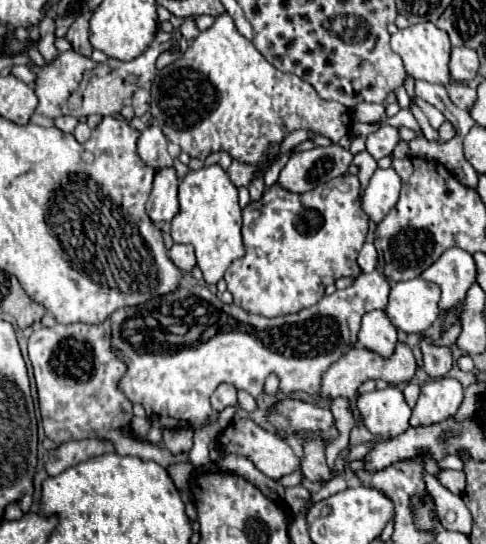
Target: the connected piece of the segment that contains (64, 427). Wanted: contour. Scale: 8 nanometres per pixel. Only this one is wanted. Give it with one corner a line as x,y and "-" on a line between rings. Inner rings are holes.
56,324
52,328
42,326
28,338
28,356
38,386
44,434
56,444
100,438
110,440
120,456
154,460
164,468
172,462
188,460
188,454
172,456
162,448
138,442
134,436
130,436
132,404
116,388
118,380
126,372
126,364
120,362
110,350
110,324

